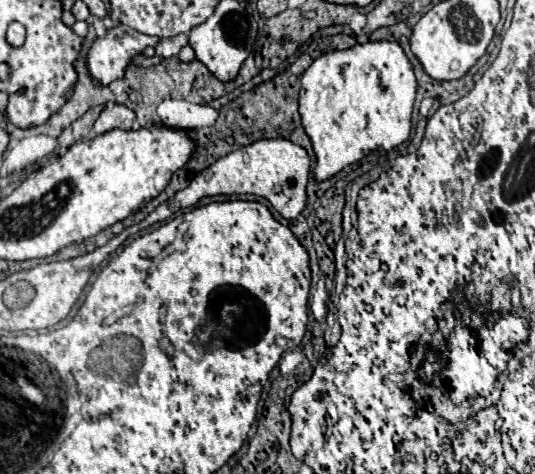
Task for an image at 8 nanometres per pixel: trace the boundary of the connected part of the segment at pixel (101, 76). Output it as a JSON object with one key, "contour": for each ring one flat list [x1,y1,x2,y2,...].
{"contour":[[125,24,107,30,103,38,97,38,89,50,87,66,91,76,95,76,103,86,123,78,125,68,131,64,131,58,147,46,155,46,159,38,141,34]]}

